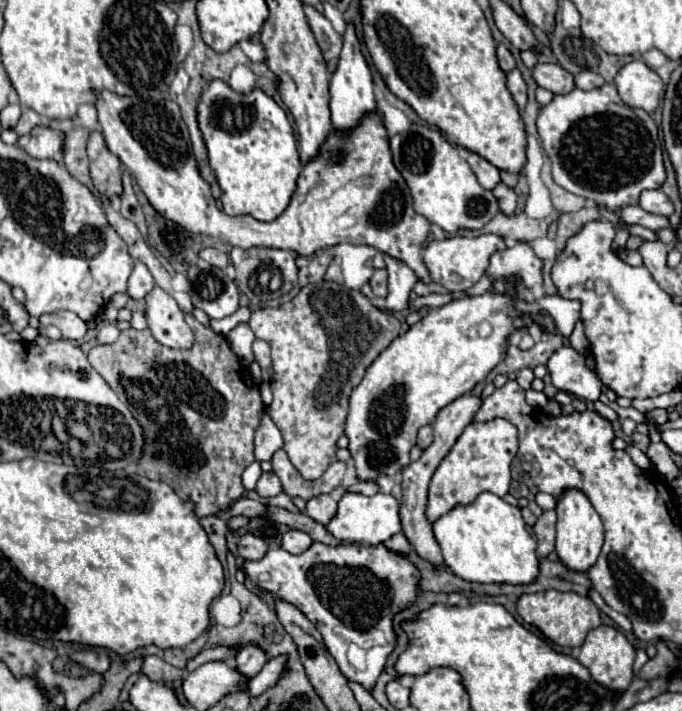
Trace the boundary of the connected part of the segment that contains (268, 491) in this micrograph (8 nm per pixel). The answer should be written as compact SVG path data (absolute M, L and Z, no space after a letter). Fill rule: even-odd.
M263 472L259 482L257 482L257 494L263 496L263 498L269 498L269 496L277 496L281 492L281 480L273 474L273 472Z

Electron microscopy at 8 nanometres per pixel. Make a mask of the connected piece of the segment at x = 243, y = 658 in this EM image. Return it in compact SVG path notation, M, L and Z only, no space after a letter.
M251 644L251 646L243 646L241 648L241 652L237 654L233 664L247 678L253 678L263 668L265 662L267 662L267 654L263 654L263 650L259 650L259 646Z

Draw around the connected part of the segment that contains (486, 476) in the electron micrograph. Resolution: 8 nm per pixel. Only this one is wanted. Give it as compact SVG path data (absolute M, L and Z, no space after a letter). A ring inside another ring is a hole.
M493 418L491 422L469 422L431 478L427 504L429 522L435 522L441 514L447 514L455 504L473 502L485 490L503 498L509 492L511 460L515 454L517 428L511 422L503 418Z

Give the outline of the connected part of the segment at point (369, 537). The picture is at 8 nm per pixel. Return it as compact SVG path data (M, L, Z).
M345 492L337 502L337 512L331 522L325 524L327 532L343 542L361 542L361 544L381 544L387 542L393 534L401 532L399 520L399 502L391 494L363 496L355 492Z

